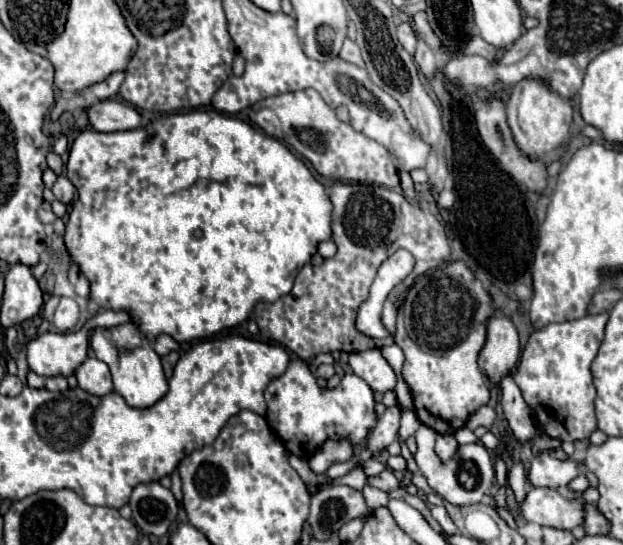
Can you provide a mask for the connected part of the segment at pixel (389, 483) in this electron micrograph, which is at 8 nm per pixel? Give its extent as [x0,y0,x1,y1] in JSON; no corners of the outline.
[368,467,400,491]

